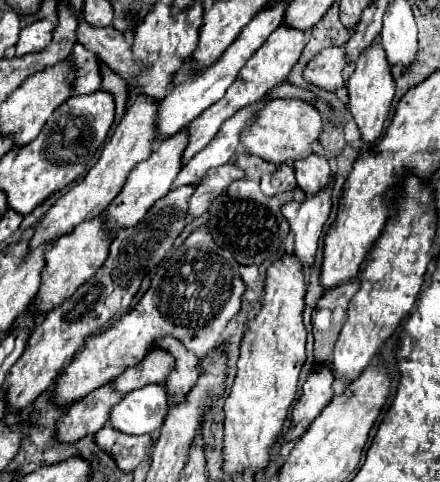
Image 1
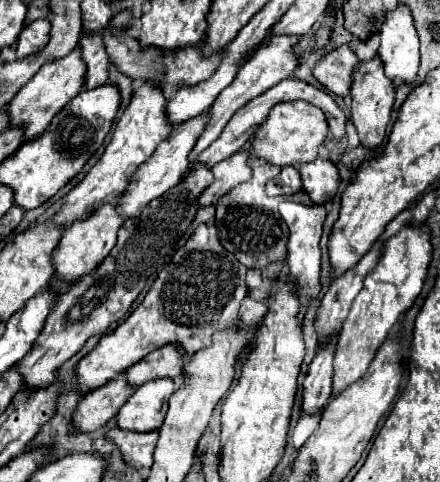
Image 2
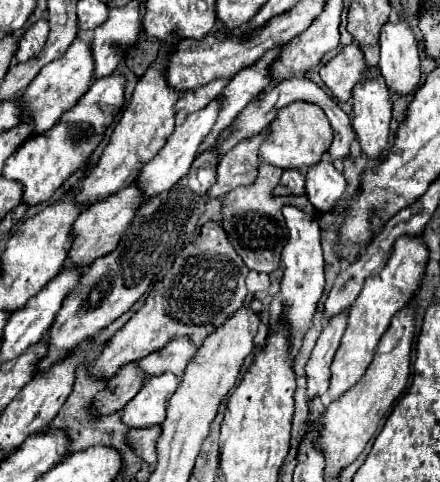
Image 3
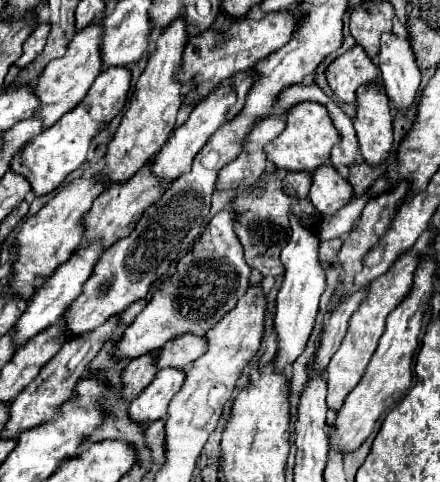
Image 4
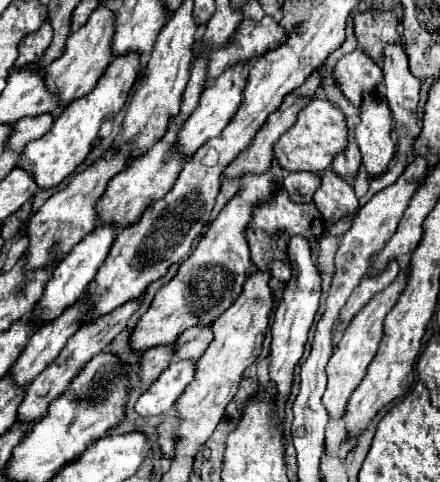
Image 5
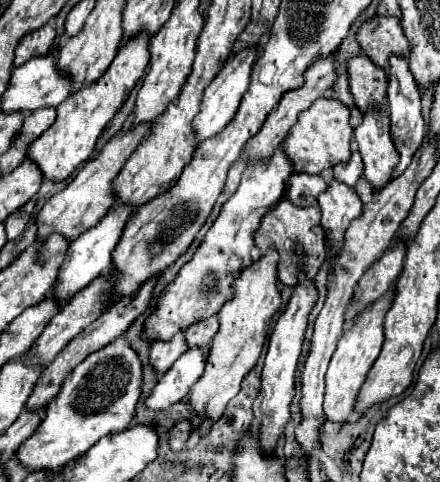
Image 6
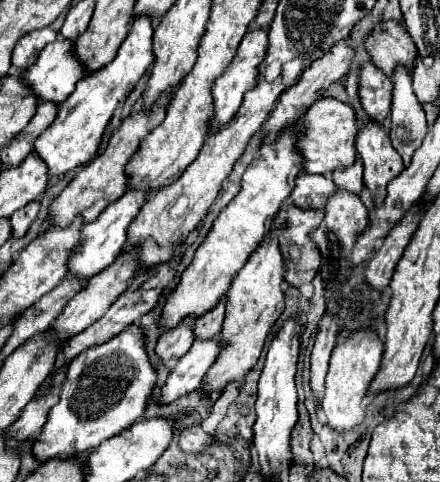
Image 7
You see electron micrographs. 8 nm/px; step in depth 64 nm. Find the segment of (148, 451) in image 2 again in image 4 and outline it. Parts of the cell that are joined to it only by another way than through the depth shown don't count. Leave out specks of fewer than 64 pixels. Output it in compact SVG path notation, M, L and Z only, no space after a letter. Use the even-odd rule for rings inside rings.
M164 418L146 426L148 446L154 456L154 464L164 464Z

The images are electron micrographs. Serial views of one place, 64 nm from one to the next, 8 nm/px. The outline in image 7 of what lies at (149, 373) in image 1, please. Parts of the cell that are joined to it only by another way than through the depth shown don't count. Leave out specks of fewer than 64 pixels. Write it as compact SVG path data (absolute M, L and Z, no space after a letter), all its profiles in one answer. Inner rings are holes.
M226 294L220 298L220 302L212 308L212 310L208 310L204 316L200 316L198 320L196 320L196 328L194 328L194 332L196 332L196 338L214 338L214 336L218 336L218 332L220 332L220 328L222 328L222 324L224 324L224 312L226 312Z

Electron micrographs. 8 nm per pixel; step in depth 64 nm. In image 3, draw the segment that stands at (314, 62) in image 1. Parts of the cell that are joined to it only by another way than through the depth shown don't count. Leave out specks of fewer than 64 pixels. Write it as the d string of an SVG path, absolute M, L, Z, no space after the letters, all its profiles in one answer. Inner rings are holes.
M350 44L338 56L334 56L330 62L322 66L320 76L340 102L348 102L352 98L352 88L360 80L364 80L364 76L368 74L368 68L370 66L364 58L362 48L356 44Z

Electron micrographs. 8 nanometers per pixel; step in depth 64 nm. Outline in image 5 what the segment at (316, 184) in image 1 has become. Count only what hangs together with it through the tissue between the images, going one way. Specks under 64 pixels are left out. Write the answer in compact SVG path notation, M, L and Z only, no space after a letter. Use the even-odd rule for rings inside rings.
M330 170L322 174L322 184L314 194L314 202L326 224L336 224L342 218L356 214L360 208L354 188Z

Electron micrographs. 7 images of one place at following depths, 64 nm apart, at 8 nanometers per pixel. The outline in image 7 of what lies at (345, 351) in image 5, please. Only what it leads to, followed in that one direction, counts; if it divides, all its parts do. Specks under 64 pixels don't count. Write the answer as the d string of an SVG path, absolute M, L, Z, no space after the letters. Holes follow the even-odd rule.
M362 330L356 332L348 338L344 338L332 352L328 374L326 374L326 390L324 390L324 400L322 408L328 418L328 426L336 430L338 434L350 432L352 428L360 426L366 420L366 408L372 396L368 396L370 384L378 374L380 362L382 362L382 352L384 344L380 342L378 334L372 330Z

